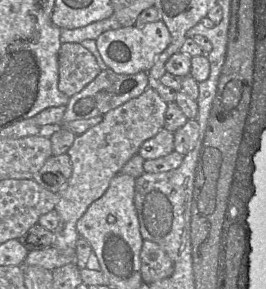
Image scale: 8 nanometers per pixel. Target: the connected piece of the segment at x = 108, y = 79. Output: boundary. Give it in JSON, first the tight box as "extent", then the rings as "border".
{"extent":[61,40,150,125],"border":[[[84,40],[81,44],[93,54],[101,72],[79,93],[69,98],[61,125],[71,121],[104,116],[110,110],[140,96],[150,86],[150,77],[148,72],[139,72],[137,74],[118,74],[108,68],[98,51],[96,40]]]}

